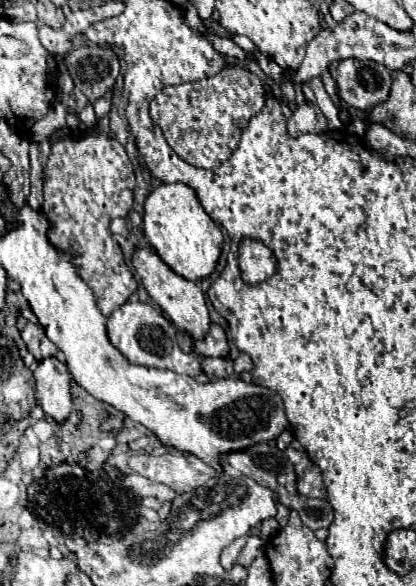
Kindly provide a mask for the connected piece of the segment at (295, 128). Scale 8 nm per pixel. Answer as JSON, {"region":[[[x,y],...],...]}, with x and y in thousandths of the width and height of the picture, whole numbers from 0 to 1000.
{"region":[[[728,177],[704,188],[704,198],[690,208],[695,232],[714,235],[719,229],[776,229],[786,222],[786,201],[767,188],[762,177]]]}

